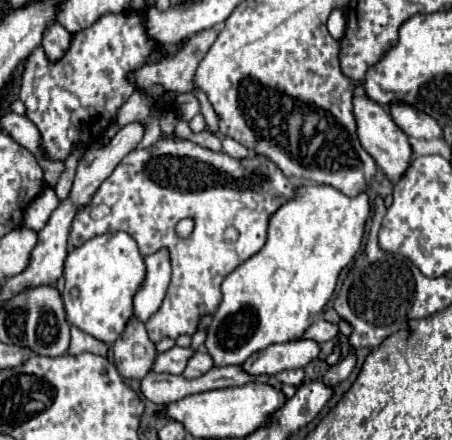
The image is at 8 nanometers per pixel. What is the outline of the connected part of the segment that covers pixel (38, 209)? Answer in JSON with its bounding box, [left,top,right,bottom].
[23,186,59,232]

